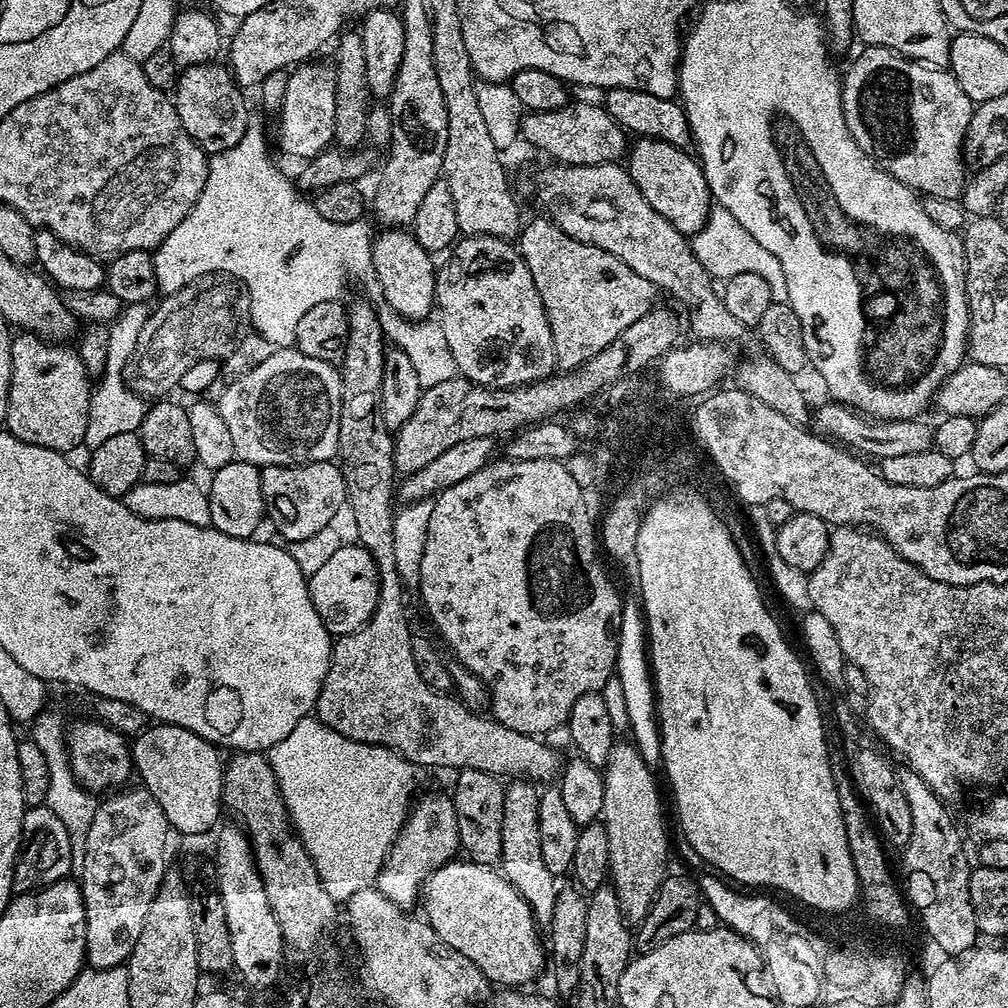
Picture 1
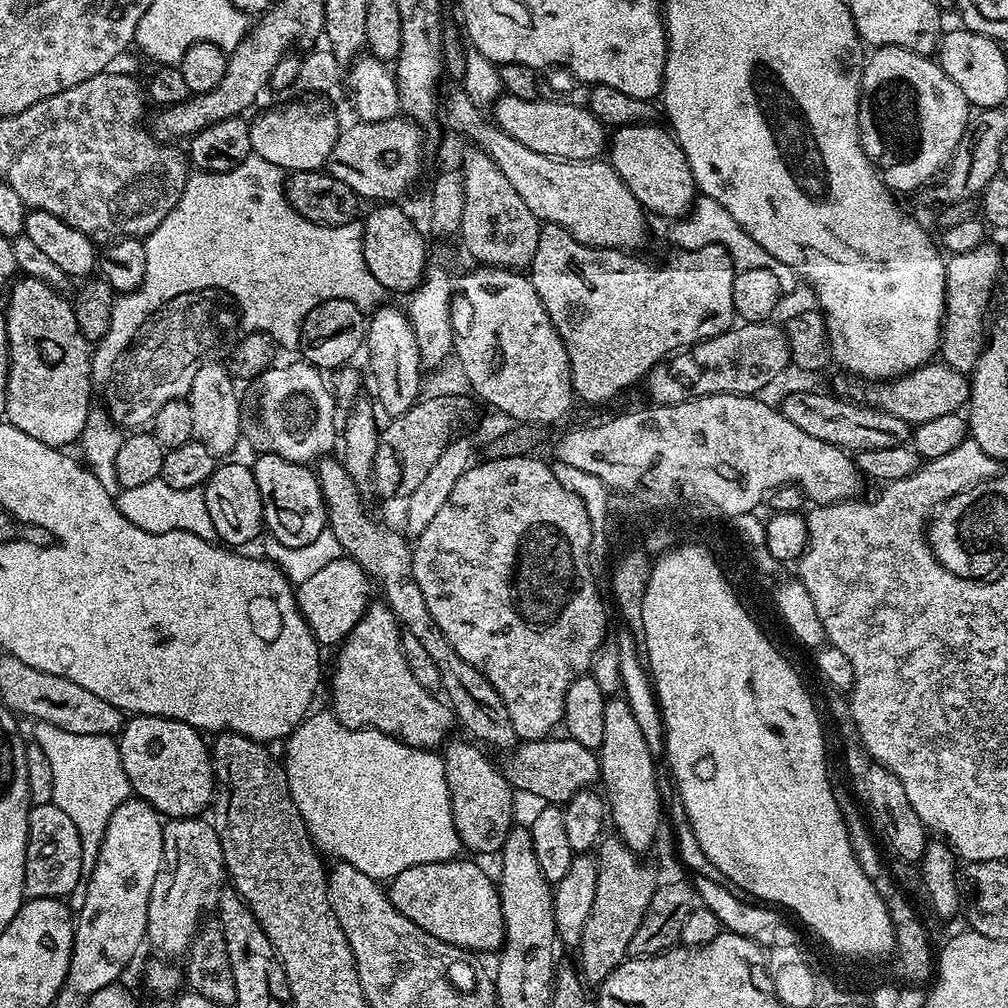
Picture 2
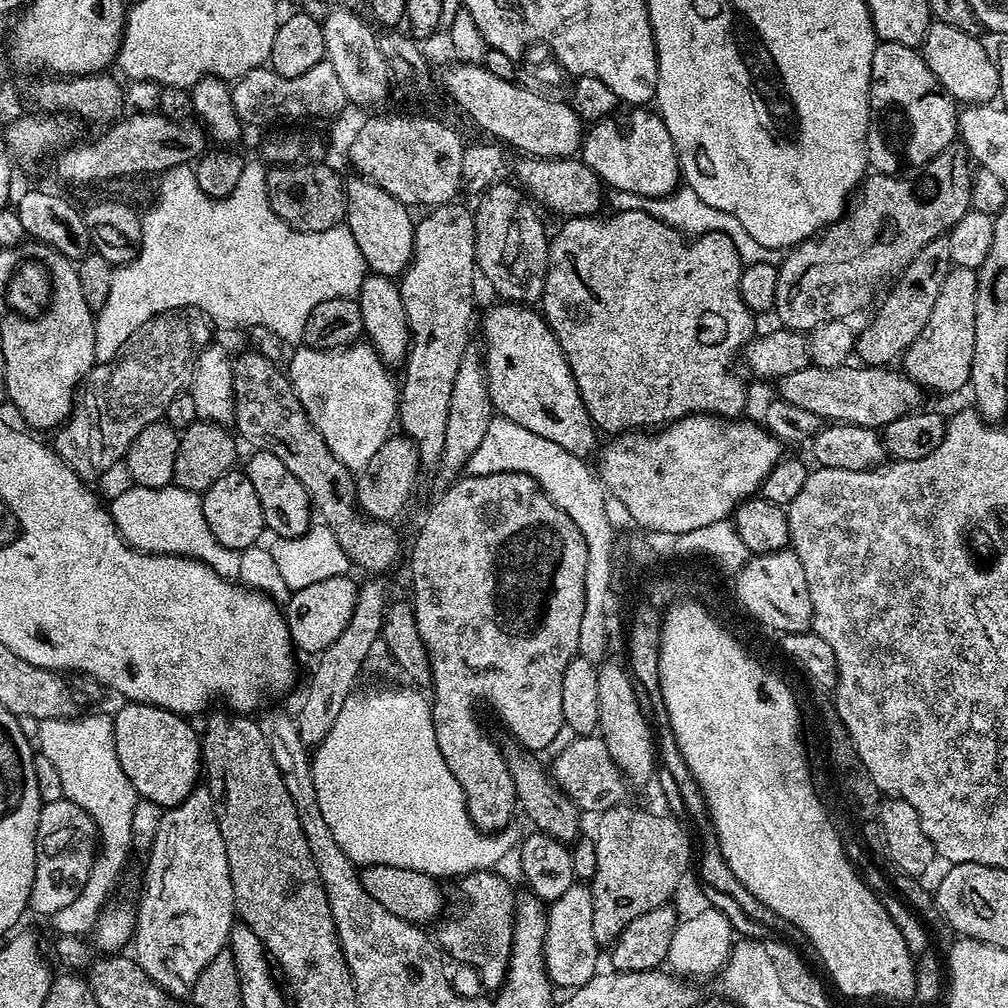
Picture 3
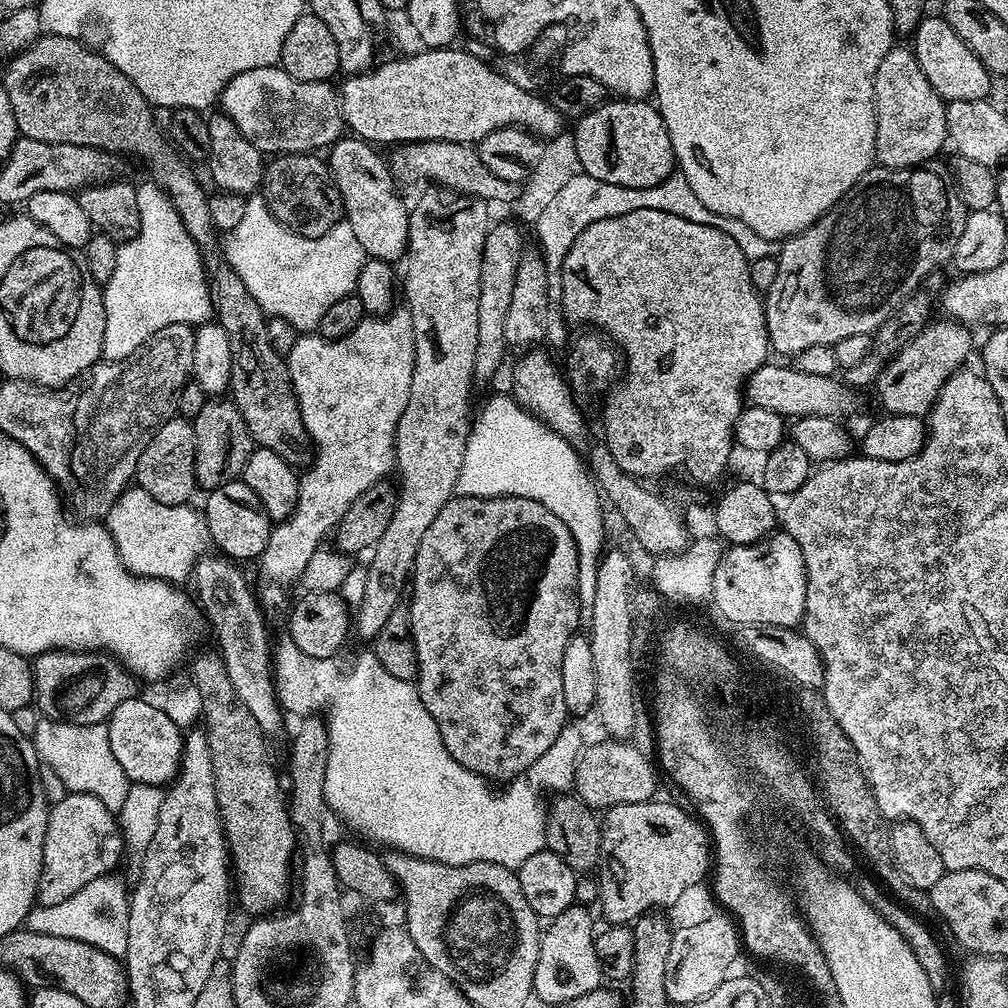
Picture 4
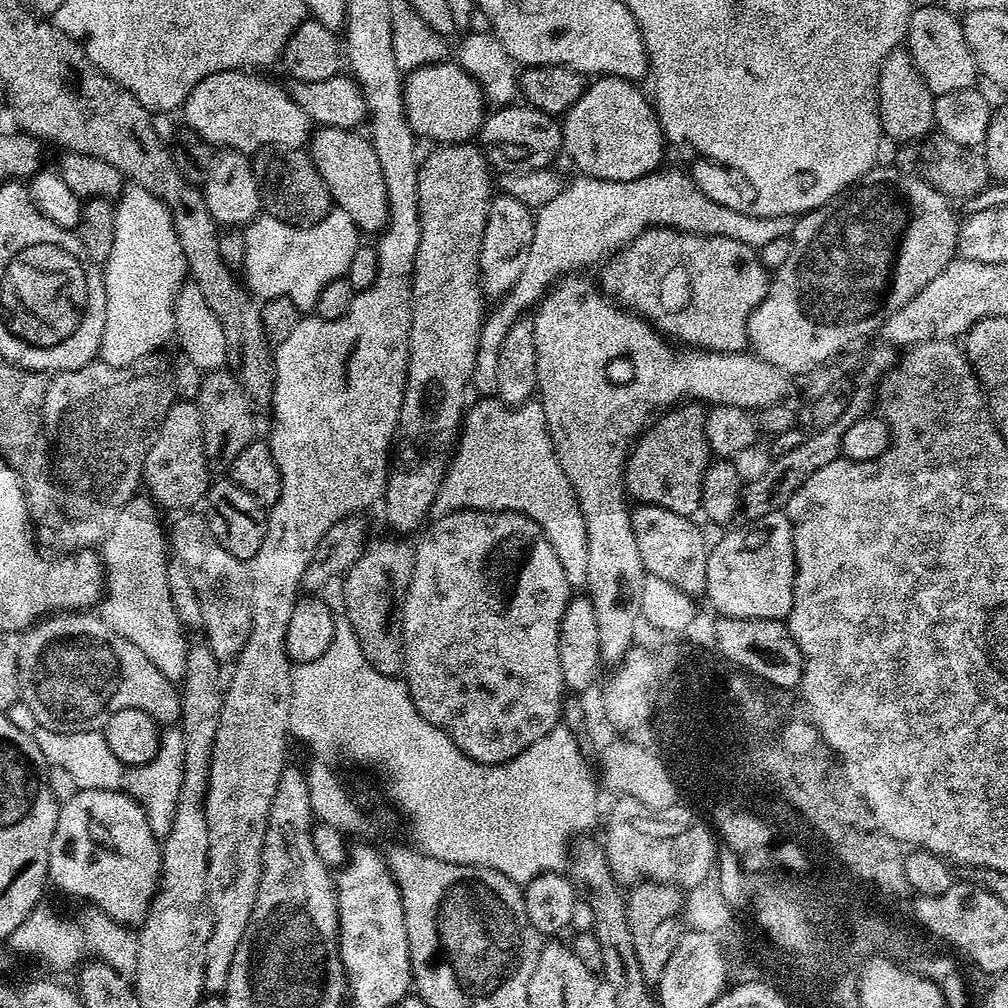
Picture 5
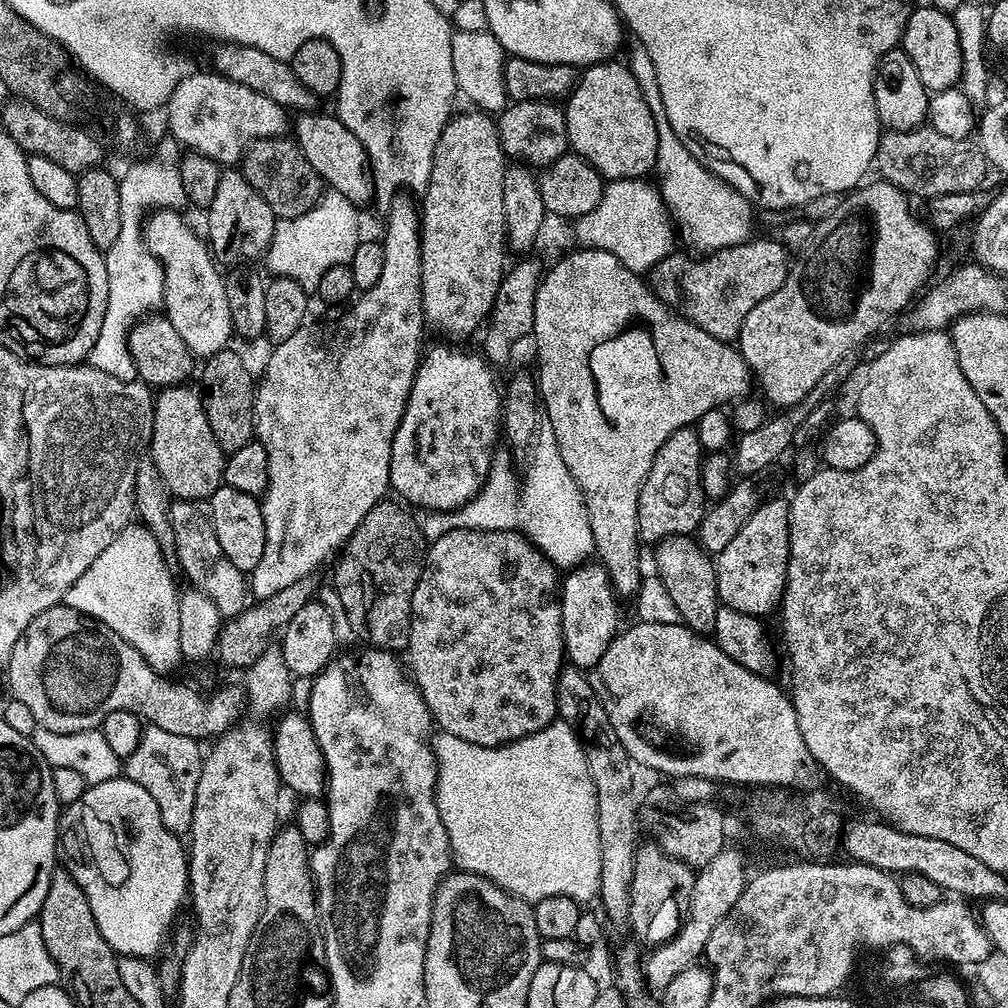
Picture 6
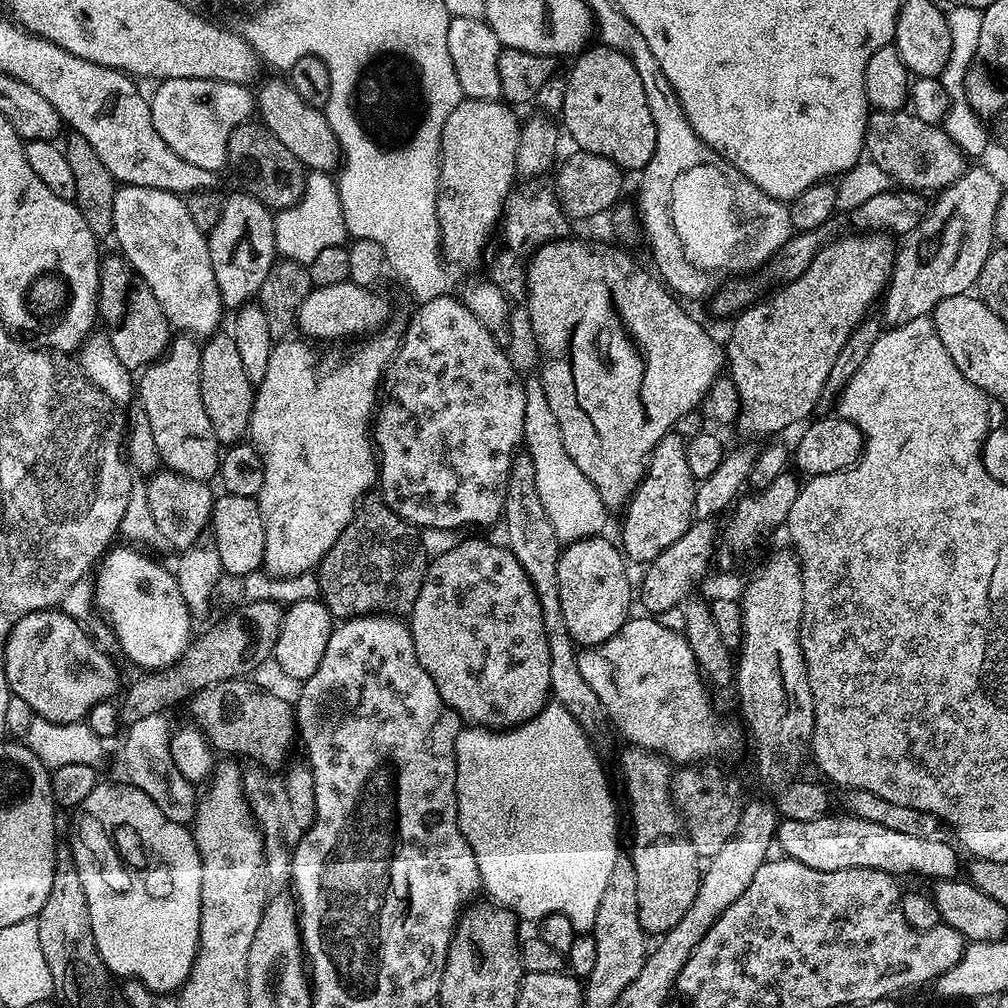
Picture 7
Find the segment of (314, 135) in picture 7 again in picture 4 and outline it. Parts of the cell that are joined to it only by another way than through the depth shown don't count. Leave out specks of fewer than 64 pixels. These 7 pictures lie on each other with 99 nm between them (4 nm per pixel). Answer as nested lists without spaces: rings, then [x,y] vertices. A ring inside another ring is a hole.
[[[351,134],[331,145],[326,152],[326,163],[344,203],[343,215],[354,230],[354,238],[362,242],[365,257],[396,262],[408,250],[409,205],[396,193],[394,173],[368,141]]]

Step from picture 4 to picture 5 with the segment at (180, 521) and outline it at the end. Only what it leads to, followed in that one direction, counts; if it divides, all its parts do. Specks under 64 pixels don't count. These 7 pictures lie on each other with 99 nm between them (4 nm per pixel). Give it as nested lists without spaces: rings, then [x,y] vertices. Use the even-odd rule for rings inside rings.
[[[144,494],[133,496],[126,506],[122,506],[118,522],[114,522],[102,545],[106,591],[98,612],[114,631],[122,634],[122,638],[134,642],[134,646],[138,646],[138,650],[142,650],[142,654],[146,654],[146,658],[150,658],[168,680],[180,682],[184,679],[190,644],[184,641],[185,633],[170,602],[170,540],[165,525],[164,528],[160,525],[159,514],[157,505]]]

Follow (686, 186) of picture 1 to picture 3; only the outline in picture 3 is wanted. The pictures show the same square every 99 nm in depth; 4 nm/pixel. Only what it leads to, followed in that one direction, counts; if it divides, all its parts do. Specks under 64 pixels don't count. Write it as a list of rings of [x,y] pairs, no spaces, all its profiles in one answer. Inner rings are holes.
[[[644,106],[633,107],[625,116],[620,115],[597,120],[585,131],[584,164],[590,166],[609,189],[639,196],[669,196],[681,183],[682,173],[676,147],[663,118]]]

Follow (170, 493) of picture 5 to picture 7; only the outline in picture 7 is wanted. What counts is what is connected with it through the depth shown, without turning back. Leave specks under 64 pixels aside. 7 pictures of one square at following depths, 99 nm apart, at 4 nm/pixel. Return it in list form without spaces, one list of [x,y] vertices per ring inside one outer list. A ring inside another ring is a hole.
[[[177,335],[164,355],[139,373],[138,404],[146,410],[146,418],[150,418],[150,430],[154,434],[154,446],[158,446],[161,465],[169,472],[208,482],[219,471],[222,445],[216,441],[206,406],[202,406],[200,350],[201,345],[193,337]]]

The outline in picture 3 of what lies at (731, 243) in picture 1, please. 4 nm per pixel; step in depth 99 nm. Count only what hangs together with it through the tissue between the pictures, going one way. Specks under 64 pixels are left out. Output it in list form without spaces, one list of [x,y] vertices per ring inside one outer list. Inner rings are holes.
[[[677,187],[676,191],[669,196],[639,196],[629,192],[613,191],[610,196],[610,204],[611,200],[613,209],[642,210],[646,214],[650,214],[650,218],[658,218],[658,222],[666,222],[666,226],[684,233],[689,238],[705,236],[711,232],[726,234],[726,238],[730,238],[730,242],[734,242],[744,264],[766,262],[767,264],[779,265],[782,259],[781,249],[767,248],[762,246],[762,242],[754,242],[754,238],[750,238],[750,234],[746,234],[742,222],[738,222],[738,218],[734,218],[734,214],[726,214],[726,210],[718,210],[715,206],[702,202],[702,198],[698,198],[698,194],[694,194],[694,190],[690,187]]]

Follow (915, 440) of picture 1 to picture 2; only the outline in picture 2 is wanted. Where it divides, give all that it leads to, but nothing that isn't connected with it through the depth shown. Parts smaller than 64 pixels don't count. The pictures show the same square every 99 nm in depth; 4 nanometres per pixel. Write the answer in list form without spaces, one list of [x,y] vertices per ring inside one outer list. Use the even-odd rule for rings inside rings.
[[[796,392],[780,402],[780,409],[788,421],[793,422],[794,426],[805,431],[810,437],[836,445],[847,452],[885,449],[905,444],[911,439],[911,425],[902,419],[886,414],[879,408],[859,403],[856,405],[851,399],[843,399],[818,392]]]

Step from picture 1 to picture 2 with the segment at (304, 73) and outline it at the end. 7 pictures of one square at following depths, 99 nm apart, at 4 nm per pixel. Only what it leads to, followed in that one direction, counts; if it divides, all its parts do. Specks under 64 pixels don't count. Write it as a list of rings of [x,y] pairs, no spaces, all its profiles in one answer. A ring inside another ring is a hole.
[[[316,94],[307,98],[309,100],[292,100],[285,108],[268,108],[248,126],[253,153],[266,158],[266,162],[274,162],[274,166],[288,174],[323,169],[342,131],[342,123],[335,110],[324,101],[327,99]]]

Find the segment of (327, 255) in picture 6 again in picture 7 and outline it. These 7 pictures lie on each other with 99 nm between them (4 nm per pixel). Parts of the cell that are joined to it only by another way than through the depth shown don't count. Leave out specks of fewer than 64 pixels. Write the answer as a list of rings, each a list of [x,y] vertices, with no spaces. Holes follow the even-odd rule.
[[[312,172],[303,198],[293,208],[281,208],[275,213],[276,250],[285,260],[297,260],[307,266],[326,246],[338,246],[349,239],[342,214],[342,202],[335,179],[327,172]]]

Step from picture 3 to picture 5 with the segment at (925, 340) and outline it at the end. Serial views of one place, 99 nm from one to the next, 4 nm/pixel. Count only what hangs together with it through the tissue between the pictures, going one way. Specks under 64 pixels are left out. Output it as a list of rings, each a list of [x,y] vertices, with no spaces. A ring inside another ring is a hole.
[[[891,347],[876,348],[871,353],[867,353],[864,361],[864,367],[858,373],[859,382],[855,385],[852,398],[849,400],[845,413],[833,425],[826,426],[820,431],[813,431],[811,435],[804,439],[802,444],[796,449],[782,456],[777,455],[772,465],[761,474],[757,480],[752,480],[743,485],[742,488],[742,512],[748,515],[748,518],[763,516],[765,512],[771,512],[787,505],[788,500],[810,478],[810,474],[818,474],[822,466],[830,466],[830,462],[841,459],[840,439],[861,420],[863,416],[869,415],[872,408],[872,387],[879,385],[885,379],[886,373],[897,363],[898,356]]]

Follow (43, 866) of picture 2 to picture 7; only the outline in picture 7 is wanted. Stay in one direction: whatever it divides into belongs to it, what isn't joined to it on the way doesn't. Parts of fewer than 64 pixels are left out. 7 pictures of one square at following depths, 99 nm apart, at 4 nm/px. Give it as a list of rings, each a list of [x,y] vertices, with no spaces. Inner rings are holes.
[[[129,782],[122,784],[97,783],[86,802],[75,809],[76,821],[72,824],[72,837],[70,843],[74,862],[78,870],[78,878],[82,878],[82,890],[86,890],[86,906],[90,910],[90,926],[94,934],[94,942],[98,946],[98,954],[102,962],[112,973],[113,977],[124,980],[137,980],[157,994],[176,994],[188,981],[190,970],[196,961],[198,946],[200,945],[200,915],[202,914],[202,862],[196,849],[196,843],[191,831],[185,825],[172,822],[162,814],[162,810],[155,805],[142,789],[136,788]]]

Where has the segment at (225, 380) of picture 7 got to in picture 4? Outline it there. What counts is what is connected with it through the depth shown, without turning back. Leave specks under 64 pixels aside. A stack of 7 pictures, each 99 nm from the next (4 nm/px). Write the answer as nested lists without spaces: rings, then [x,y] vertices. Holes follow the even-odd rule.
[[[228,398],[205,399],[202,410],[191,417],[194,430],[194,474],[200,490],[211,490],[237,479],[246,458],[252,453],[252,435],[246,430],[242,414]]]

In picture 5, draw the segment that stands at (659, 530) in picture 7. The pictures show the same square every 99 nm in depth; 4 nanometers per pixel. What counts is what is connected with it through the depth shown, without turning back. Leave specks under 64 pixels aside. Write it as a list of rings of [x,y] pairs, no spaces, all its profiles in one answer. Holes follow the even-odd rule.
[[[685,402],[665,411],[637,439],[624,465],[624,487],[633,501],[674,510],[674,514],[683,516],[695,517],[701,511],[702,482],[710,463],[707,416],[705,405]]]

